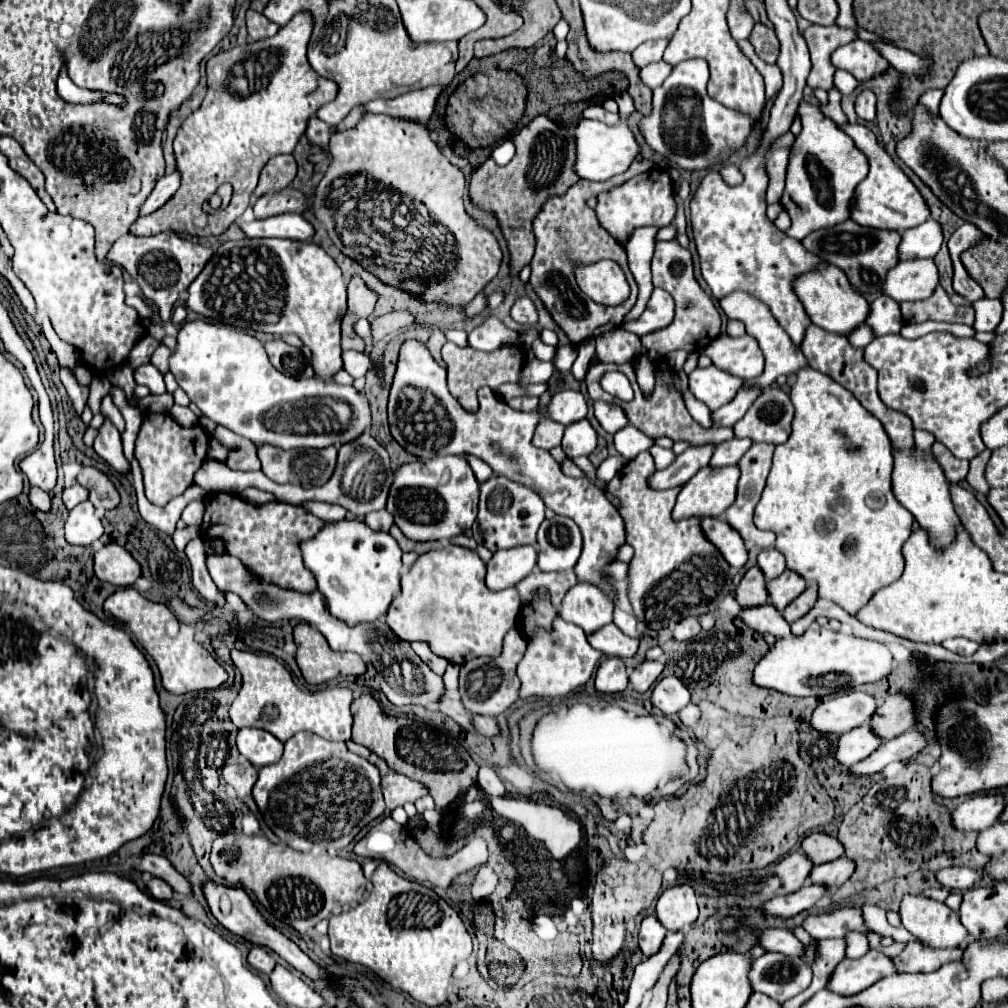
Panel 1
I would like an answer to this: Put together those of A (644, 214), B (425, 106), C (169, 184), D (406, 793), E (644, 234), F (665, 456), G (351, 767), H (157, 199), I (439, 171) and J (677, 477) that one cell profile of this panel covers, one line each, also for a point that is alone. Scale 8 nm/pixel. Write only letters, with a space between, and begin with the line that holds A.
A
B
C H
D
E
F
G
I
J

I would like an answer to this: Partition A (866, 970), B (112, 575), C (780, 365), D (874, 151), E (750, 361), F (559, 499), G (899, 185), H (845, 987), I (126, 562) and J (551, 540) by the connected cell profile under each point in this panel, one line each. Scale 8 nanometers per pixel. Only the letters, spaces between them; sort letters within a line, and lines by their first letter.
A H
B I
C
D G
E
F
J

